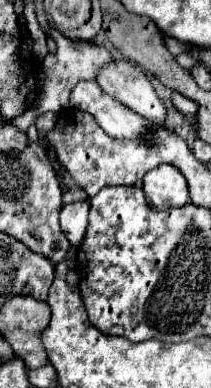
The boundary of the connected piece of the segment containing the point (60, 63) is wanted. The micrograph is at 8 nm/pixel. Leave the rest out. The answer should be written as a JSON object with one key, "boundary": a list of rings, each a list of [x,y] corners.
{"boundary":[[[50,29],[48,31],[48,37],[52,37],[58,45],[58,51],[54,55],[48,55],[44,59],[44,71],[46,71],[46,79],[44,79],[44,89],[42,89],[42,101],[38,101],[38,107],[36,111],[26,111],[22,117],[16,117],[16,125],[20,125],[20,129],[28,129],[30,123],[46,113],[46,111],[52,111],[52,113],[62,113],[64,107],[68,105],[68,95],[72,91],[72,87],[80,81],[80,79],[94,79],[96,77],[96,71],[106,65],[110,61],[110,51],[102,45],[92,45],[92,43],[86,43],[86,41],[72,41],[68,37],[64,37],[60,31],[56,29]]]}

